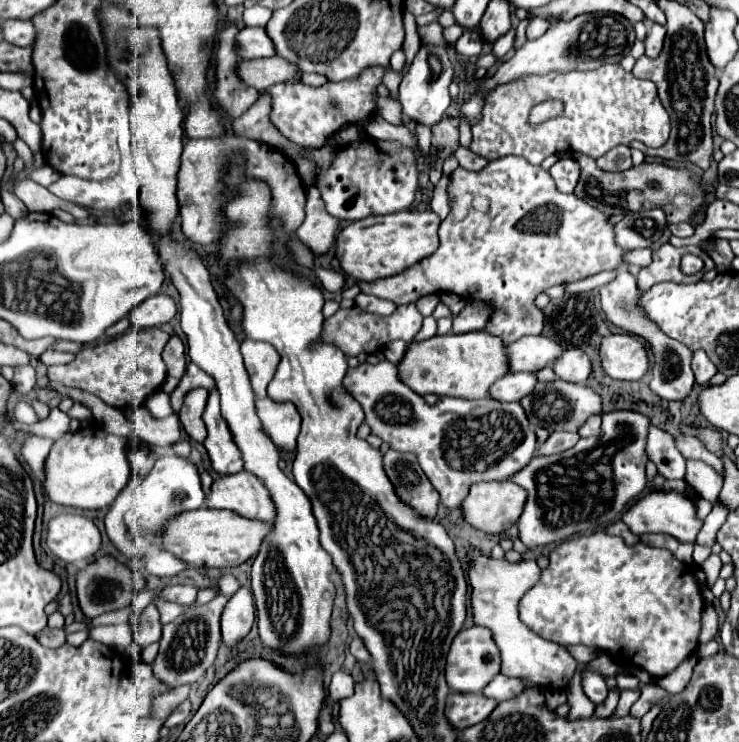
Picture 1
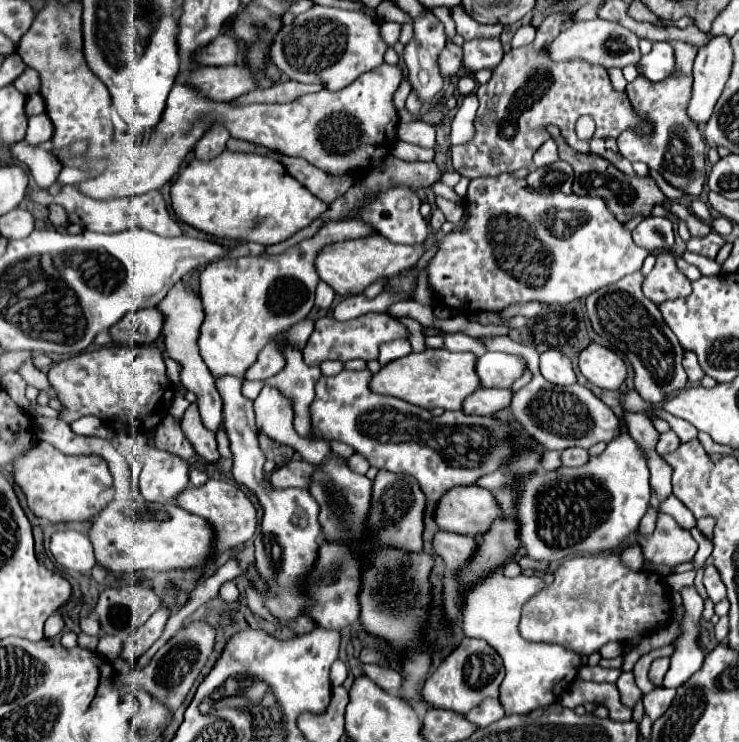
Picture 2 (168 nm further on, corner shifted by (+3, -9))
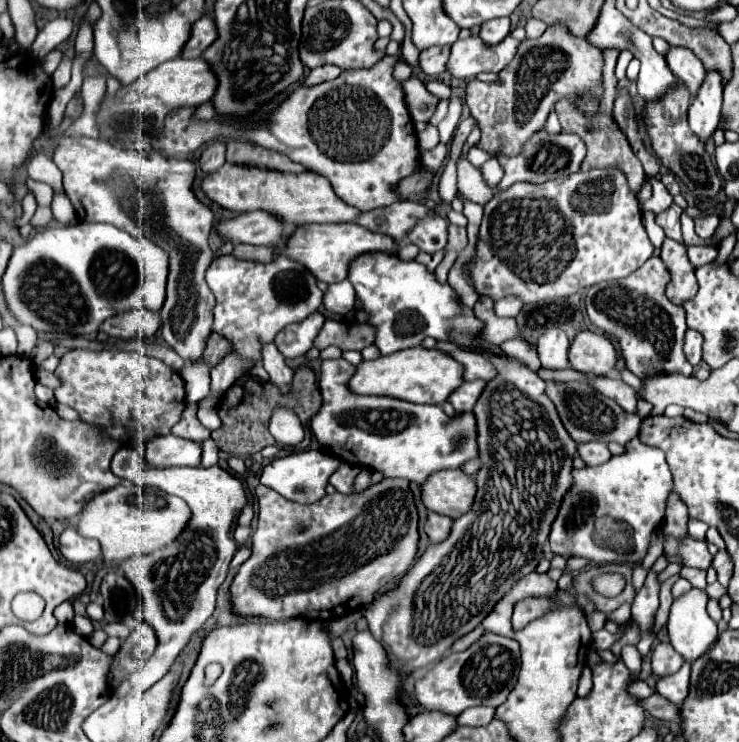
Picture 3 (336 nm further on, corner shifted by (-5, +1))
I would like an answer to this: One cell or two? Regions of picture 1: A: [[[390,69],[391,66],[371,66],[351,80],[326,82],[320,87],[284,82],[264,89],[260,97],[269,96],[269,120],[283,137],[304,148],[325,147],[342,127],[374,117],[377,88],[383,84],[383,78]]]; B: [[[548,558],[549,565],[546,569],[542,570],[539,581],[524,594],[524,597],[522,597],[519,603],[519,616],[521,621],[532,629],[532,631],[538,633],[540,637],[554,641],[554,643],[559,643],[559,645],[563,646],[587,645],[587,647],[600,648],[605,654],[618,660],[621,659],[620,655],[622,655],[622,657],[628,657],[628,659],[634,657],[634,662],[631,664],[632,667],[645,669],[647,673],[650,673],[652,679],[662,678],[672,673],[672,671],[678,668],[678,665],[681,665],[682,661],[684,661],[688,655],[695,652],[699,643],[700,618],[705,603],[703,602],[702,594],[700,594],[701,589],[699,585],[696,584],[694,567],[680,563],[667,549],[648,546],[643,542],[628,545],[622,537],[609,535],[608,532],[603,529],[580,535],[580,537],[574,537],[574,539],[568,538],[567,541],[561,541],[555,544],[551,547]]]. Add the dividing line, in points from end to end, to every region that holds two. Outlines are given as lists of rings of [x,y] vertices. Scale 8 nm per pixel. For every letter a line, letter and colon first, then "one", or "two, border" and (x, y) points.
A: one
B: one

